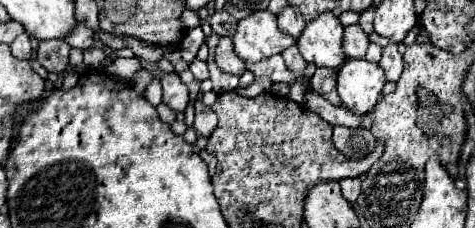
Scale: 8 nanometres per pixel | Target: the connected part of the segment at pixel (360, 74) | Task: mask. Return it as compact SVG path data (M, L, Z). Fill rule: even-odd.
M347 57L345 65L341 65L337 71L337 91L341 105L353 113L369 113L381 99L383 85L383 69L365 57Z

